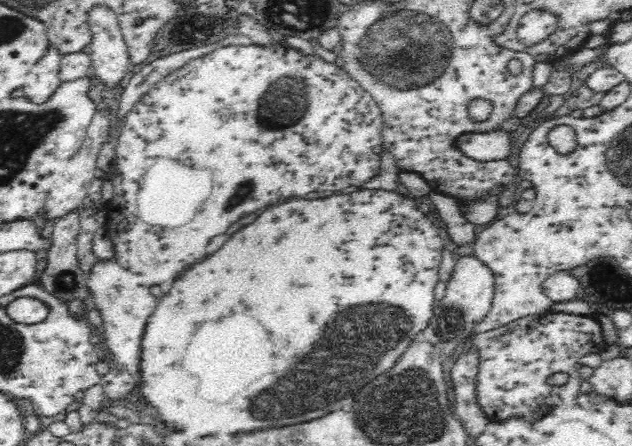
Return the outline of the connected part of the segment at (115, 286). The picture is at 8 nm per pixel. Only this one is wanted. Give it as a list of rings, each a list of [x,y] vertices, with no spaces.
[[[96,260],[87,275],[87,285],[102,318],[103,347],[112,353],[112,359],[116,359],[118,365],[122,365],[120,371],[128,371],[126,375],[134,375],[136,383],[139,383],[138,369],[140,370],[142,361],[142,337],[144,337],[148,319],[158,305],[158,297],[154,297],[148,287],[134,283],[130,271],[122,269],[116,261]]]

